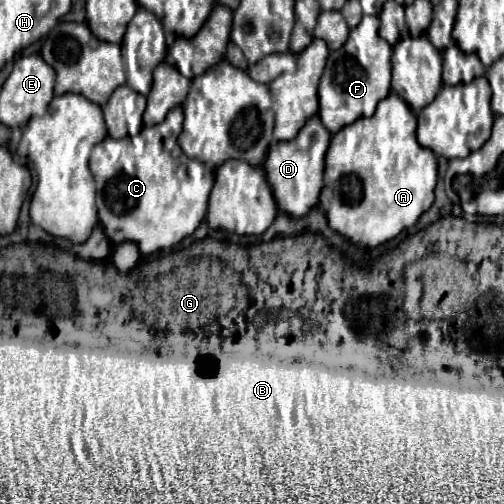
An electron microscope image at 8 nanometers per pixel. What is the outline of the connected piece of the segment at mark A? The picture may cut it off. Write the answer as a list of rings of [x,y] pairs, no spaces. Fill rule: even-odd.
[[[390,93],[378,103],[372,117],[360,117],[360,121],[346,125],[332,137],[326,153],[326,187],[320,193],[320,206],[334,231],[358,245],[378,247],[412,227],[430,209],[436,179],[436,155],[416,141],[416,115],[402,97]],[[348,173],[358,175],[358,183],[362,183],[360,205],[344,205],[332,191],[334,183]]]

